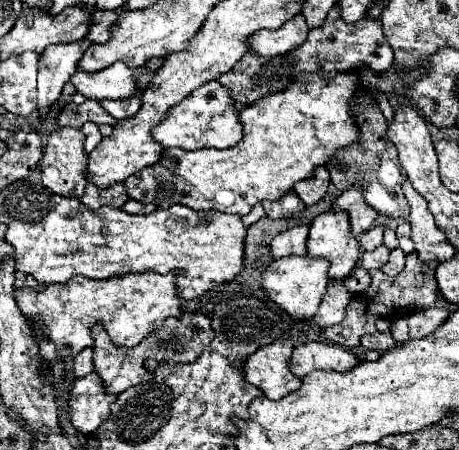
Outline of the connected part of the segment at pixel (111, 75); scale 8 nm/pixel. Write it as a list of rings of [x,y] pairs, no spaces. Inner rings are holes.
[[[117,62],[97,72],[85,72],[79,68],[75,76],[71,76],[71,82],[77,92],[91,100],[129,98],[143,92],[137,82],[137,76],[141,74],[145,74],[143,68],[129,68],[125,62]]]

